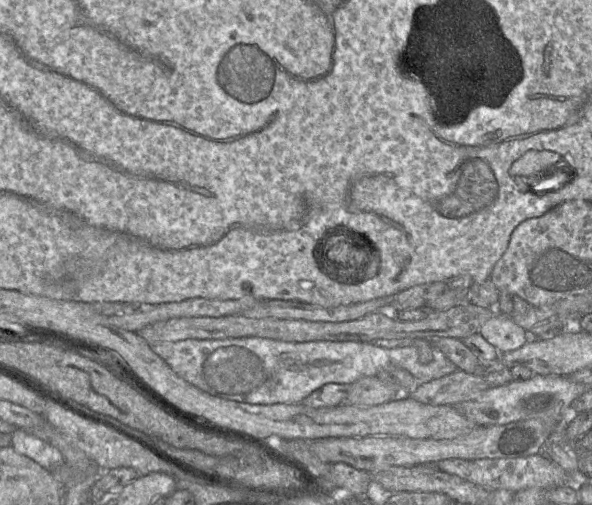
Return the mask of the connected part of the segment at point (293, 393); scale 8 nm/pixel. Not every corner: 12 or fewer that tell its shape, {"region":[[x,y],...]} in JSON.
{"region":[[263,337],[150,346],[213,396],[297,404],[422,365],[414,346]]}

